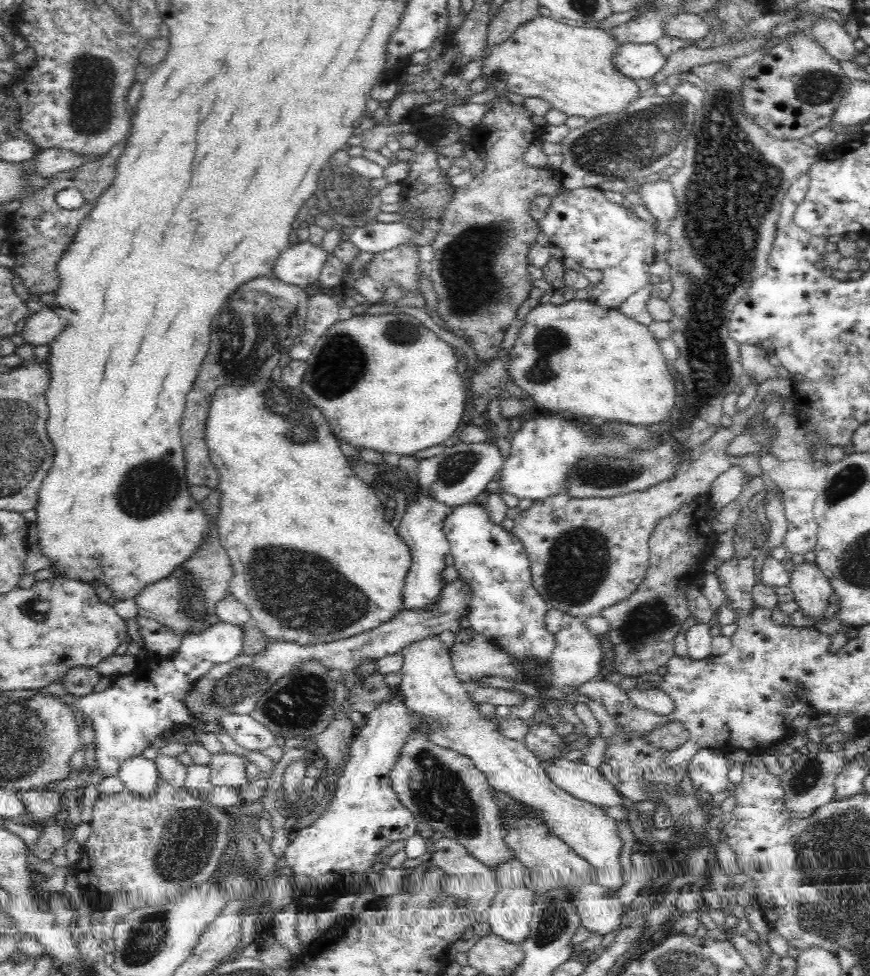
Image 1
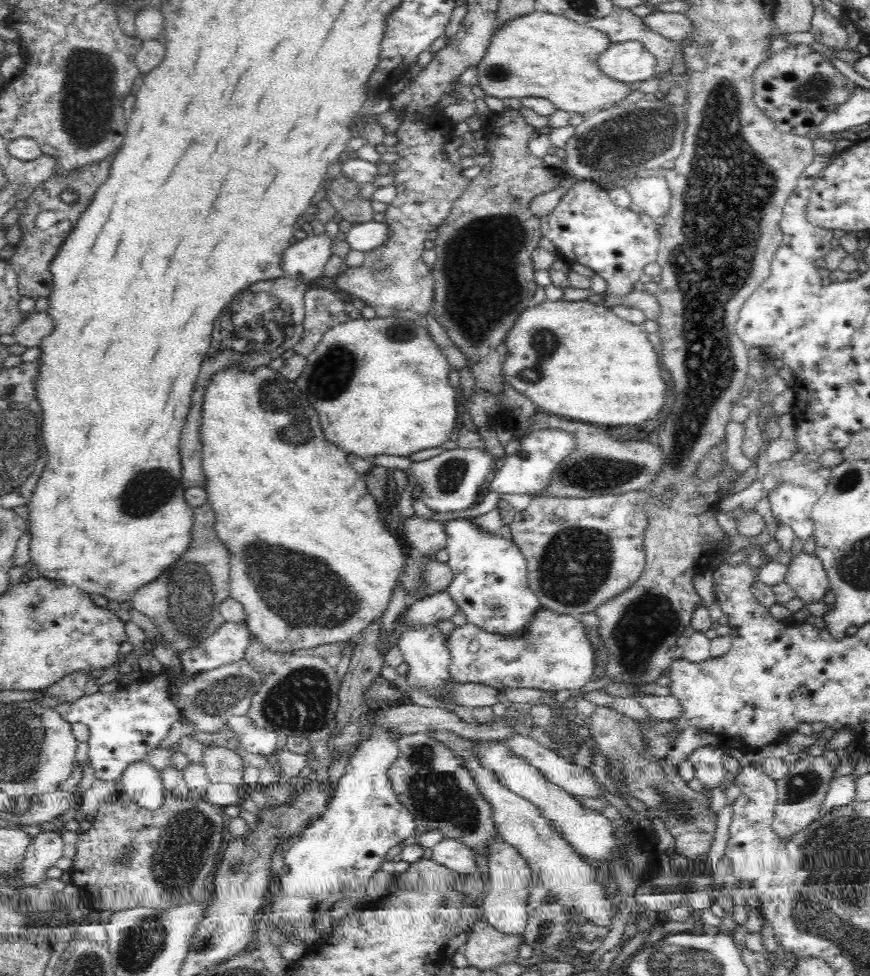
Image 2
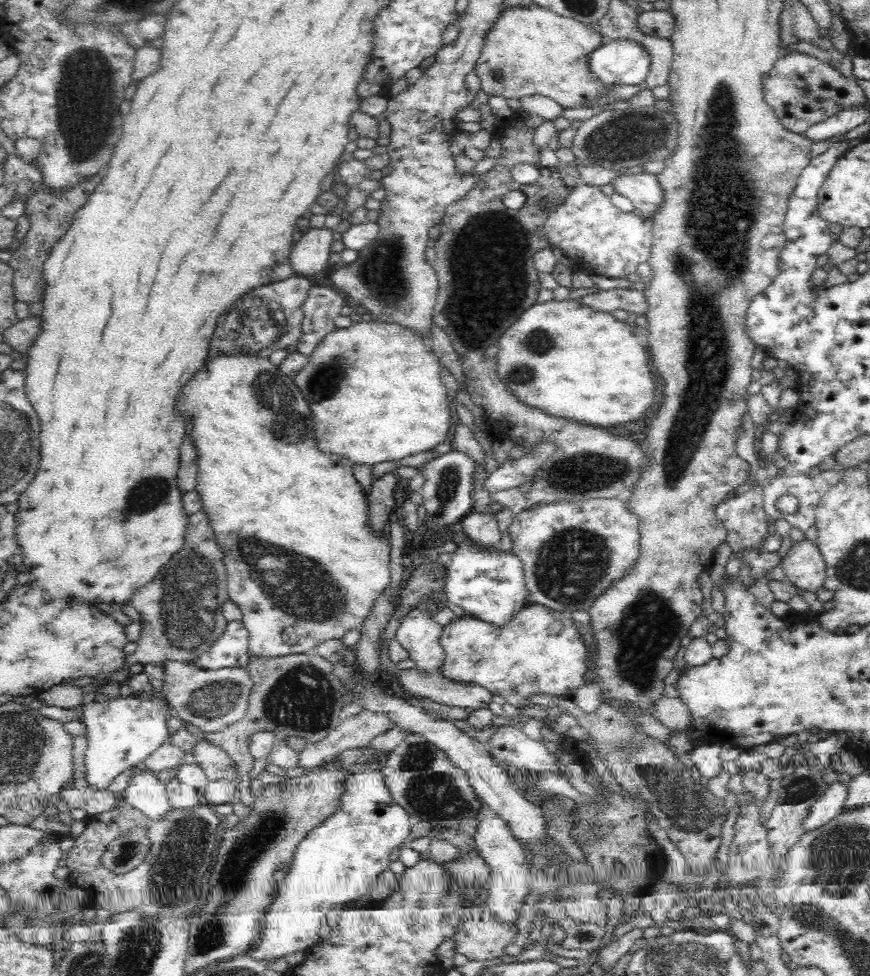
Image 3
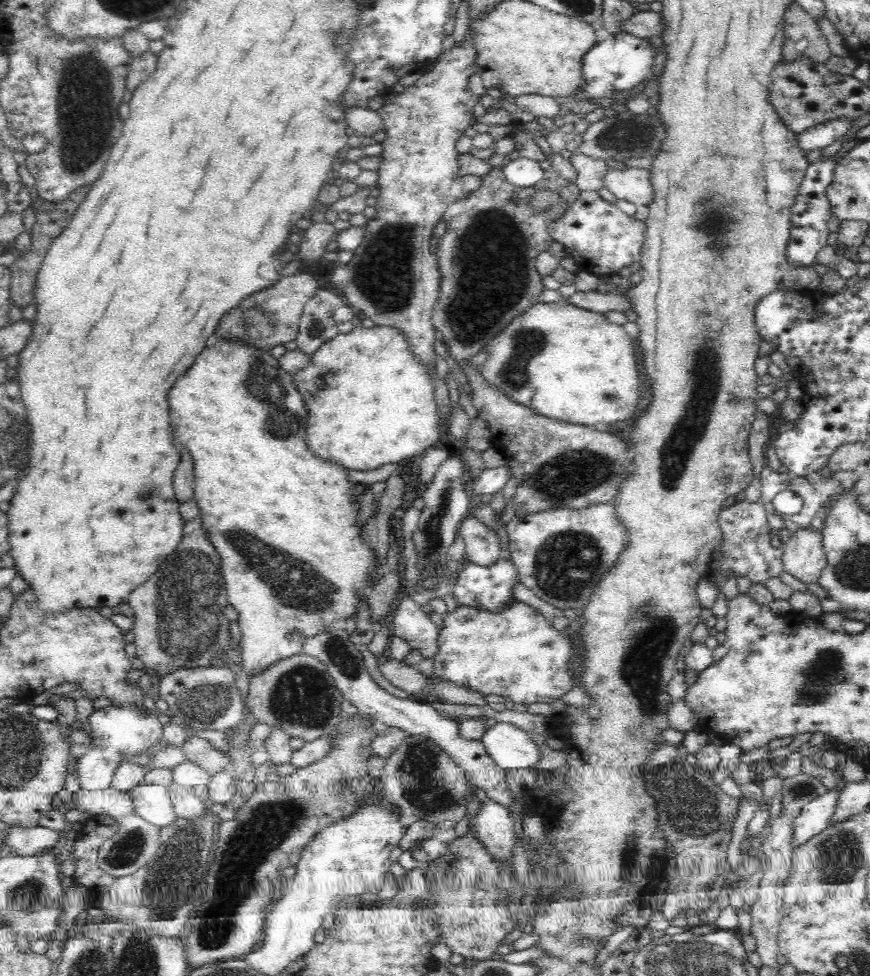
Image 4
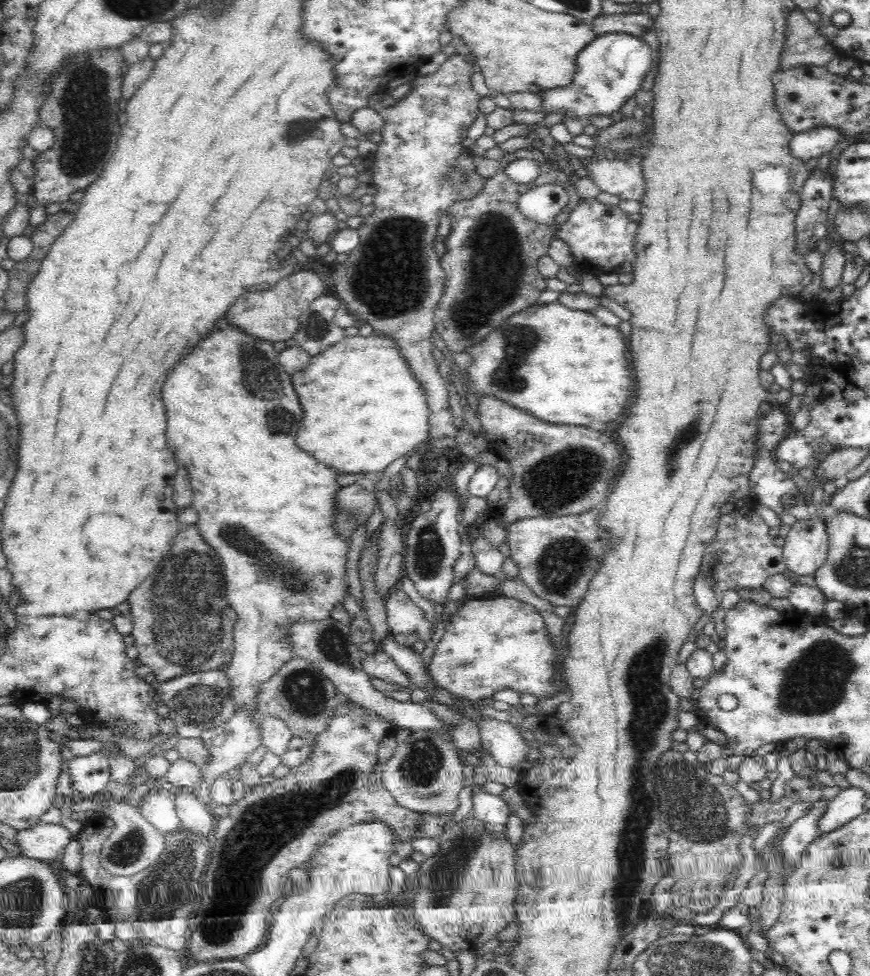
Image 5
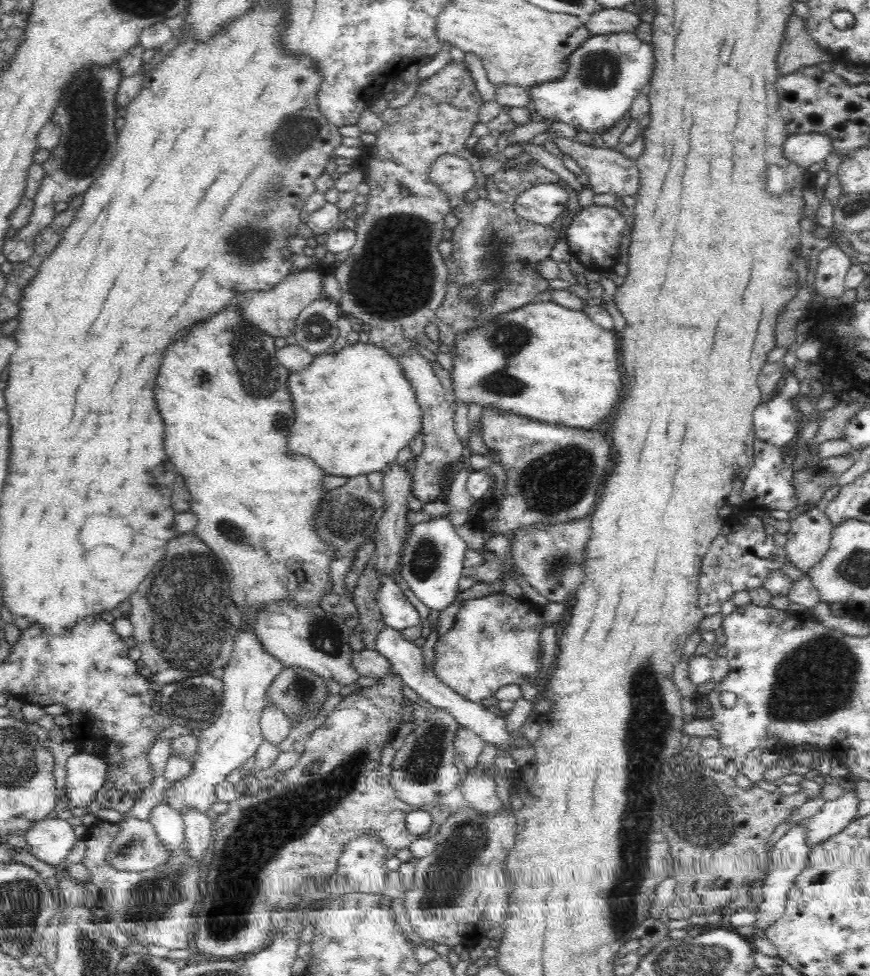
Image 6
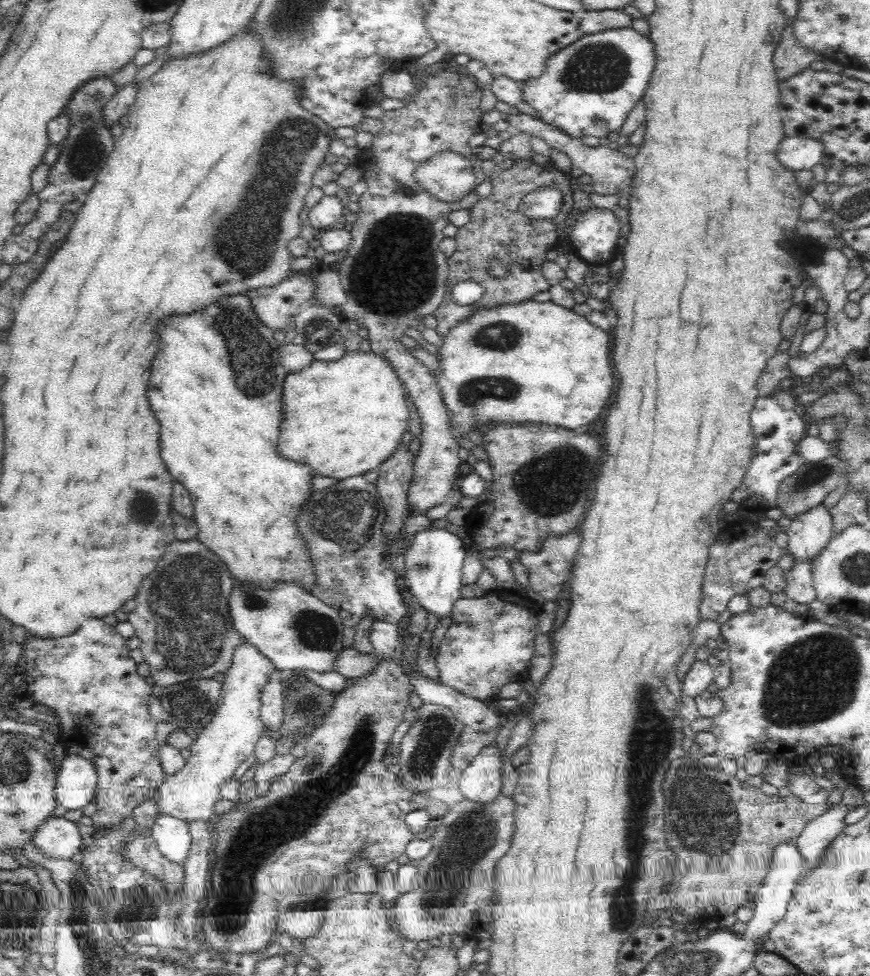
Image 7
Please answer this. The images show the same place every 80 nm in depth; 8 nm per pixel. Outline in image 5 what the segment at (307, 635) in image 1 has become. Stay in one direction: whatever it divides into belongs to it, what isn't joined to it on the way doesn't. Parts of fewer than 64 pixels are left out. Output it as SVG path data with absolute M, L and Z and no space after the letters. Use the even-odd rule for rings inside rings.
M218 320L214 330L208 334L208 338L204 338L202 342L198 342L198 346L186 356L186 362L182 360L170 374L168 380L162 388L162 400L166 406L166 416L168 416L166 428L167 446L170 447L171 453L176 458L178 467L186 468L191 478L193 488L192 506L198 511L198 531L204 537L204 540L216 551L220 559L225 585L227 590L227 601L230 603L231 610L236 611L237 621L234 626L234 654L233 660L225 667L227 680L231 684L231 700L235 704L235 714L232 715L225 723L210 730L202 731L201 739L204 741L208 752L208 760L202 766L202 781L211 783L216 777L227 774L232 768L237 768L242 761L247 760L250 752L254 752L260 744L263 744L260 729L252 720L252 716L256 714L257 708L257 690L261 682L268 680L279 667L289 662L294 654L291 652L291 645L283 640L284 628L288 623L294 623L298 619L304 620L321 620L331 617L331 611L338 606L339 603L344 604L348 594L348 576L346 571L346 554L350 551L351 542L344 542L332 527L335 526L335 495L343 487L337 483L340 474L336 469L328 466L322 466L310 454L299 449L295 445L295 435L298 434L299 428L302 427L302 405L298 399L298 394L291 382L291 375L281 368L278 353L274 351L273 344L266 339L257 339L253 335L246 334L232 326L228 326L226 320ZM266 420L278 420L278 430L272 434L270 426Z

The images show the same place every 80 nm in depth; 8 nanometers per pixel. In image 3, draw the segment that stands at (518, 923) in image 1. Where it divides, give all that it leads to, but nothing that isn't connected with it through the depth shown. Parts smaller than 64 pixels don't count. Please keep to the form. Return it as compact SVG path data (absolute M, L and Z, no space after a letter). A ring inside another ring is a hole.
M488 811L479 819L475 842L478 852L490 867L489 911L503 923L516 927L519 911L525 904L524 898L529 894L528 882L532 878L524 848L512 837L508 823Z

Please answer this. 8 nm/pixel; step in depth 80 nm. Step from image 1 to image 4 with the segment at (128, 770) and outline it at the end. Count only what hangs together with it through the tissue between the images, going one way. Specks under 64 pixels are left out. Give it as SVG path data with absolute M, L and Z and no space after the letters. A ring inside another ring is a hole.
M138 783L128 793L137 815L150 824L168 826L177 816L168 788L163 785Z

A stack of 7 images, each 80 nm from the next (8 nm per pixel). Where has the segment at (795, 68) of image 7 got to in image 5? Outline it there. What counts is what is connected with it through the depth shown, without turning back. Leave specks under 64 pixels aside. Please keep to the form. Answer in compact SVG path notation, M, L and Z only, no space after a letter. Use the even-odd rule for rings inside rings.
M796 8L788 14L785 29L785 42L781 53L780 65L780 68L784 70L806 64L823 67L837 54L835 48L831 46L831 43L825 37L819 34L817 26L808 20L808 17L803 13L802 9Z

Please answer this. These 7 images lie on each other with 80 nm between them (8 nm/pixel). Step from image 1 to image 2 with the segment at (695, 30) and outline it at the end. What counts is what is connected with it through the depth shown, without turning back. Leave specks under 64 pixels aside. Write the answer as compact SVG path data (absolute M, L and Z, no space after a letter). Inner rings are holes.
M656 11L643 18L643 23L649 30L658 32L664 38L674 40L682 40L686 38L688 33L694 32L693 22L683 14L675 12L660 12Z

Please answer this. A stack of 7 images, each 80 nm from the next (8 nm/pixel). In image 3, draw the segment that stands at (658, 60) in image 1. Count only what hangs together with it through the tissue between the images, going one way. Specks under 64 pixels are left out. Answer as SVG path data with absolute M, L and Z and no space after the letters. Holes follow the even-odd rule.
M616 39L590 54L590 70L604 85L640 84L651 67L651 56L638 42Z

